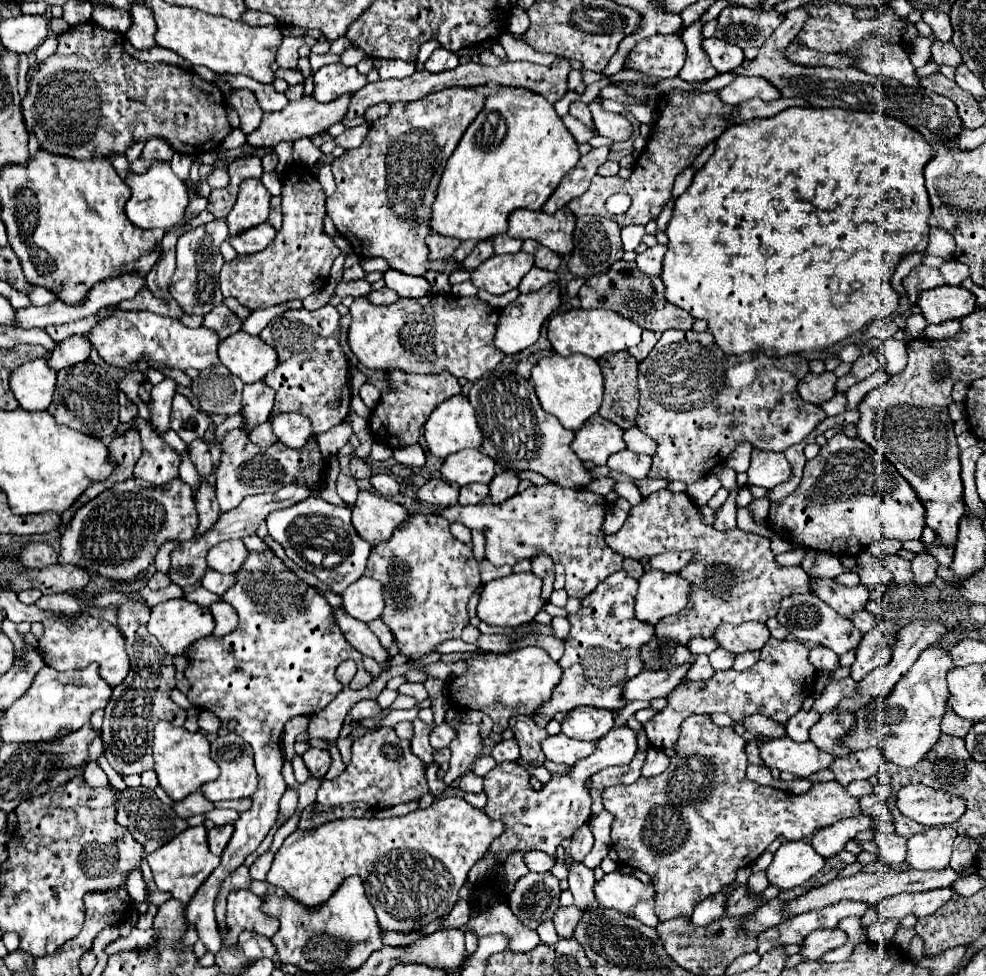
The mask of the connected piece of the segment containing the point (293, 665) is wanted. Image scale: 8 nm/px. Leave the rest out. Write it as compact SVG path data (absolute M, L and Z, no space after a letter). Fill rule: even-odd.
M251 552L249 558L245 560L245 566L237 572L237 584L231 586L221 598L237 610L239 626L223 638L209 636L209 638L203 638L203 640L193 644L189 668L185 670L185 678L191 684L187 698L193 706L217 714L221 724L225 724L231 718L237 720L235 732L243 740L247 740L255 752L255 768L259 774L259 788L257 788L255 796L251 796L253 806L247 812L243 812L239 816L239 820L235 822L235 832L233 832L233 836L231 836L231 840L221 856L221 864L201 884L201 888L197 890L197 894L187 904L187 910L185 910L187 924L195 926L199 940L213 954L219 950L219 944L221 944L217 922L215 922L215 912L213 912L213 904L215 904L215 896L219 892L219 886L231 872L235 872L243 864L243 860L251 852L255 852L255 848L263 842L263 838L269 834L269 830L273 828L273 824L279 816L279 800L287 790L287 784L285 784L283 774L281 774L283 752L279 746L285 722L291 720L293 716L299 716L299 714L313 716L313 714L321 712L345 688L335 678L335 670L343 660L351 658L357 662L357 674L349 682L351 690L361 690L373 680L373 676L361 666L361 654L345 640L339 626L335 624L333 608L323 600L323 596L317 594L315 588L311 588L309 584L299 580L293 572L289 572L277 556L273 556L269 552L265 552L265 554Z

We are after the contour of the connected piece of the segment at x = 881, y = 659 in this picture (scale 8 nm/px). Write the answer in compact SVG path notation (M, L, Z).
M883 620L875 630L863 636L859 648L857 648L857 660L851 666L851 678L853 680L863 680L869 672L875 668L887 664L891 660L891 650L887 646L887 640L891 636L897 636L897 624L899 622L889 622Z

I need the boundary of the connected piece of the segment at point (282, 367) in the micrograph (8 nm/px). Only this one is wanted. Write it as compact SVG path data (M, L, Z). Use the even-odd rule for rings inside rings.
M329 304L313 312L307 308L285 310L281 322L279 316L273 318L259 334L279 356L277 368L265 376L265 382L277 392L273 412L299 412L307 416L315 436L341 424L351 410L349 362L339 344L339 318L341 314Z

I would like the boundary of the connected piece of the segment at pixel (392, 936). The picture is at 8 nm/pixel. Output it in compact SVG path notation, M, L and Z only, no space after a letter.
M385 932L383 944L385 946L407 946L415 940L419 940L421 934L397 934L397 932Z

